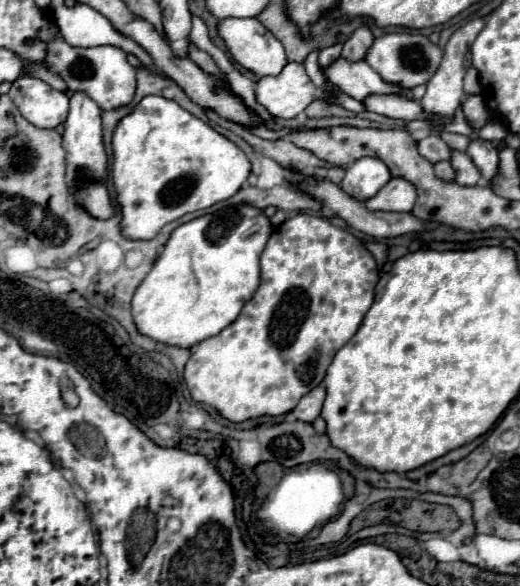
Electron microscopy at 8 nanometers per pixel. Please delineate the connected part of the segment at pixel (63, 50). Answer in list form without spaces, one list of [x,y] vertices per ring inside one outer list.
[[[57,37],[47,43],[47,53],[43,65],[59,75],[71,91],[85,91],[101,109],[115,109],[131,103],[135,93],[135,69],[127,61],[127,53],[113,45],[101,47],[71,47],[63,37]]]

